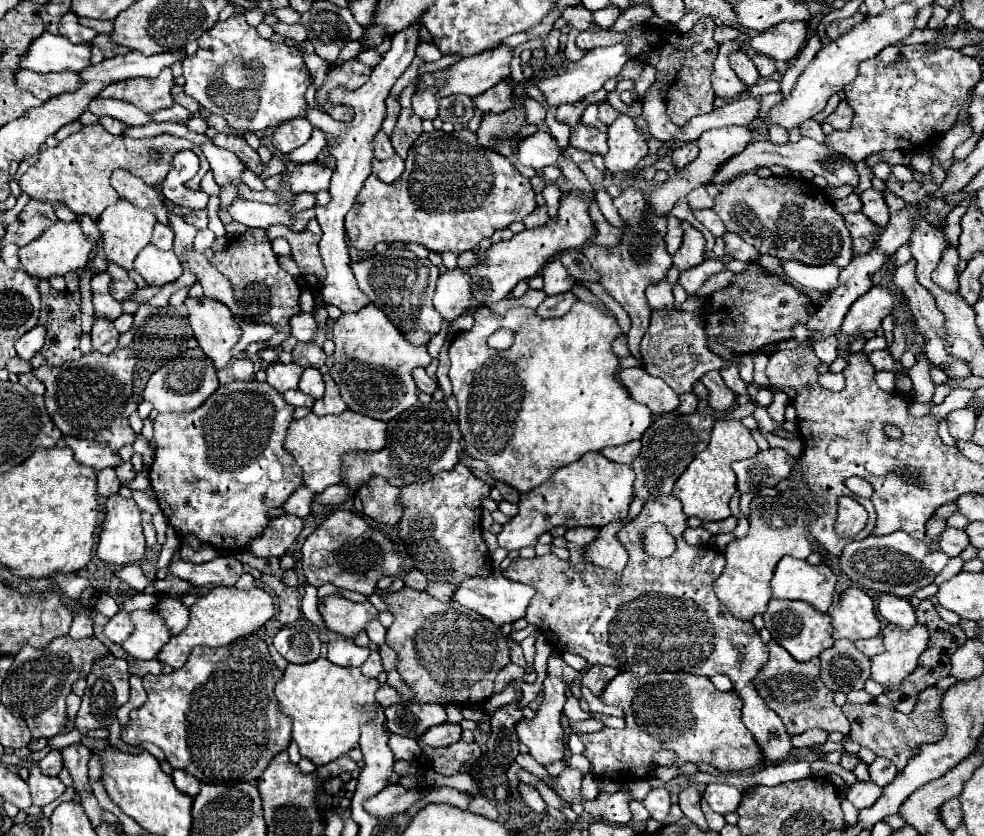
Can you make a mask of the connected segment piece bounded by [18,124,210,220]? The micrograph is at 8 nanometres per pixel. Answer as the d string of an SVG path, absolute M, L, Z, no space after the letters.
M88 124L80 132L62 140L56 148L46 148L40 152L34 166L30 166L24 176L20 176L20 188L34 200L60 204L64 202L76 214L88 214L90 218L98 218L108 206L118 202L118 194L110 186L110 174L118 168L126 168L134 176L140 176L148 186L160 188L172 156L180 150L192 150L200 158L200 169L196 176L187 182L186 186L192 190L200 189L200 182L206 172L210 170L208 160L202 156L202 150L186 138L178 138L172 134L160 134L154 138L134 140L128 136L112 136L100 124Z

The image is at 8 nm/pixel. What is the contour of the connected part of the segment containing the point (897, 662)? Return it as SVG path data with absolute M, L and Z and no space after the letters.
M888 624L882 630L882 640L886 652L872 658L872 678L884 686L894 686L916 668L918 656L928 646L928 628L916 624L910 630L902 630L896 624Z

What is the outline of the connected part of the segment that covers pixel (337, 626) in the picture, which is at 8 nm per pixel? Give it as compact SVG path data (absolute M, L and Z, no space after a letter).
M330 594L318 602L318 612L326 624L326 628L346 636L354 638L358 632L366 628L366 624L374 618L378 618L378 610L370 604L356 604L350 602L338 594Z

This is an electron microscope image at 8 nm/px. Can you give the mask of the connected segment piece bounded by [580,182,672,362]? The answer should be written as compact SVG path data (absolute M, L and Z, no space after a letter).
M632 182L622 184L622 196L614 200L614 206L618 208L620 216L628 224L628 228L624 230L620 246L616 246L614 250L604 250L604 248L592 244L588 248L582 248L580 252L588 258L592 270L596 270L600 274L600 284L606 288L606 292L628 312L628 316L632 320L632 328L626 336L628 348L630 348L630 354L638 362L642 362L638 346L640 346L640 340L642 340L642 336L648 328L648 322L650 322L650 306L646 302L644 290L650 282L658 282L658 280L666 278L666 272L672 266L672 256L664 248L666 218L656 216L648 208L646 196Z

